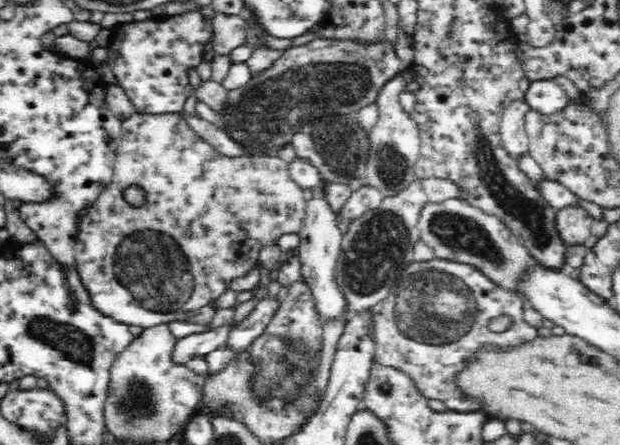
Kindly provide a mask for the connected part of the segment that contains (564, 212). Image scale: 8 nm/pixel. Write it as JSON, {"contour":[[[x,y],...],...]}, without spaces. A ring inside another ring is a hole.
{"contour":[[[580,207],[556,209],[555,228],[565,245],[583,245],[591,236],[591,226],[595,221],[587,210]]]}

